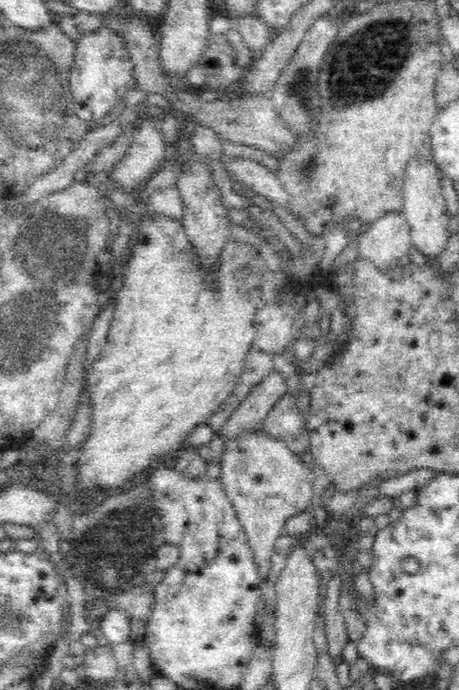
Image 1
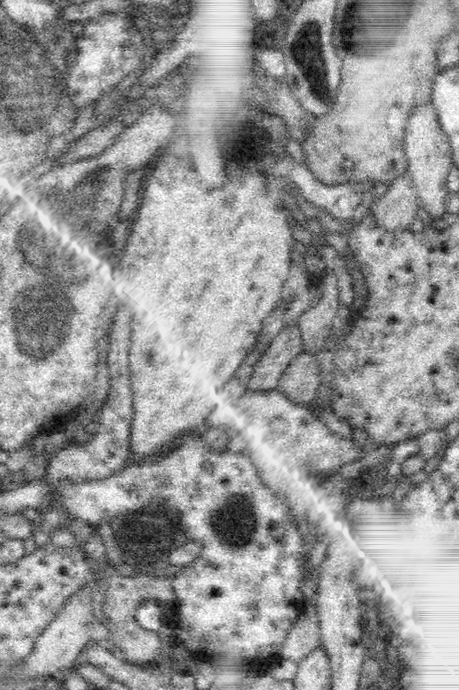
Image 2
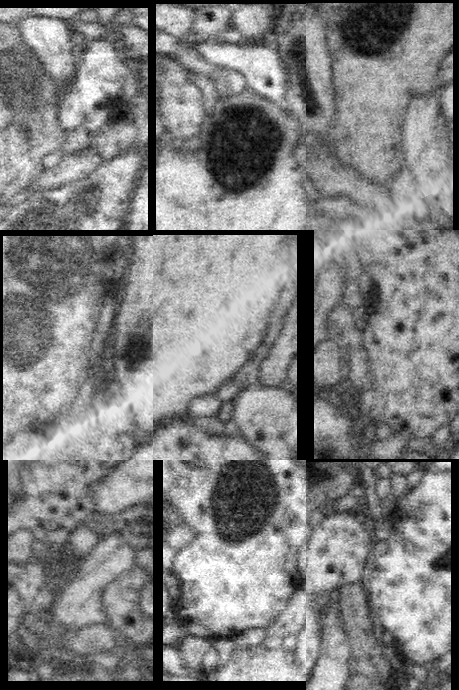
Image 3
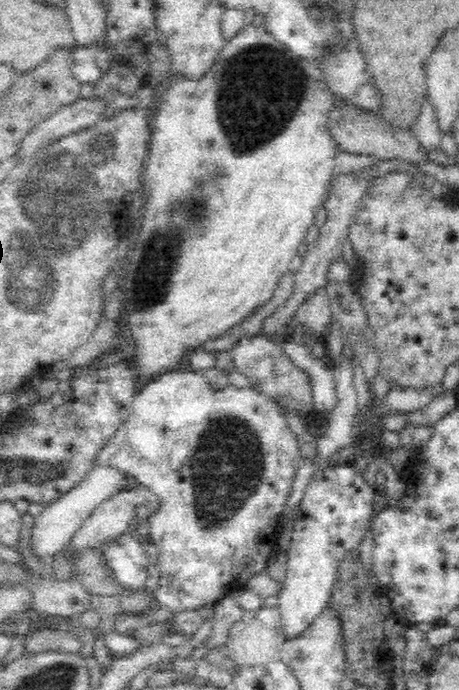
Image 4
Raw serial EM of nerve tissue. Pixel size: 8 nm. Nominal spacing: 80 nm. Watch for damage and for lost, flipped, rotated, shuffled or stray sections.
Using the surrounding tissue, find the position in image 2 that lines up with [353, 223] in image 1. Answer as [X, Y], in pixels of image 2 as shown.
[361, 193]

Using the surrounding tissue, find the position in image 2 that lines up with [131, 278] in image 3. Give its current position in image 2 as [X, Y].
[128, 263]

